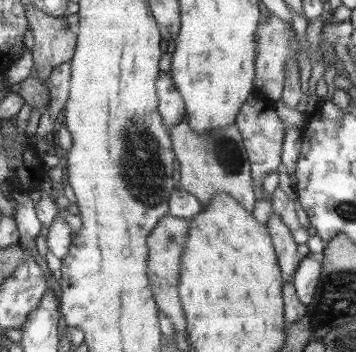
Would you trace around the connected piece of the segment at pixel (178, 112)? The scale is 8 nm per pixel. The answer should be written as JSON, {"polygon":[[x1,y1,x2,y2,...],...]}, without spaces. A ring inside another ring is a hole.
{"polygon":[[162,71,157,80,157,96,160,98,160,113,162,122,167,129,174,128,180,124,186,115,185,103,180,95,172,75]]}

